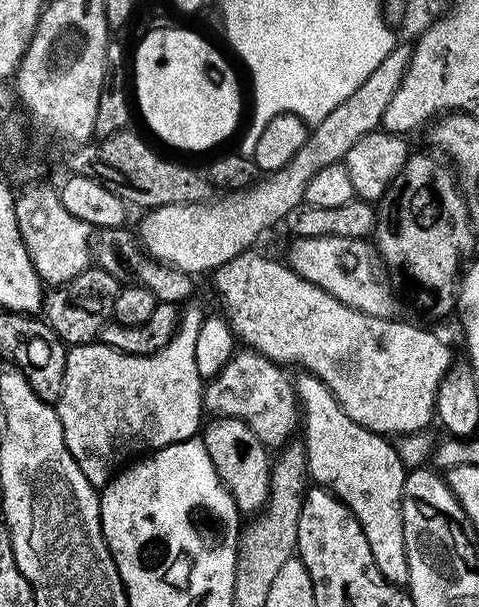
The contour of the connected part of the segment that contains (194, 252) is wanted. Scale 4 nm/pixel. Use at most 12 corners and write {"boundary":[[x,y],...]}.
{"boundary":[[398,43],[287,166],[252,188],[142,215],[145,255],[212,274],[303,203],[307,182],[382,127]]}

